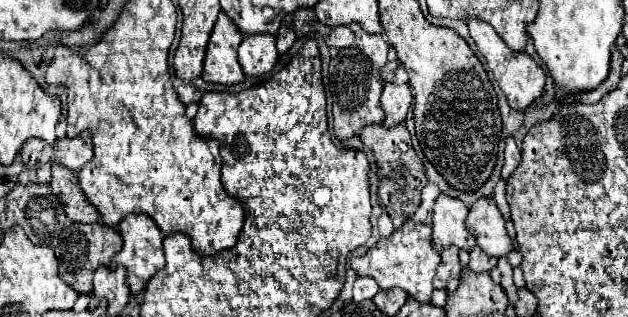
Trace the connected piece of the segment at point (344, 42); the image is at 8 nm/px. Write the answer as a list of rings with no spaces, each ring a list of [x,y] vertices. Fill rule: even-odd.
[[[334,28],[334,30],[330,30],[330,34],[328,34],[328,38],[326,38],[326,44],[330,46],[330,48],[348,48],[348,40],[352,38],[352,46],[354,46],[354,34],[352,34],[352,30],[350,28]]]

